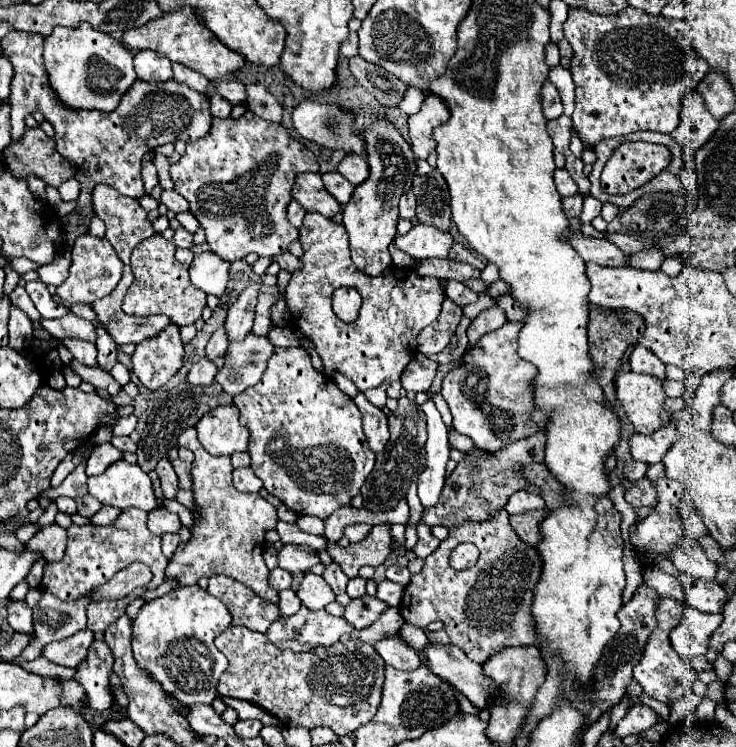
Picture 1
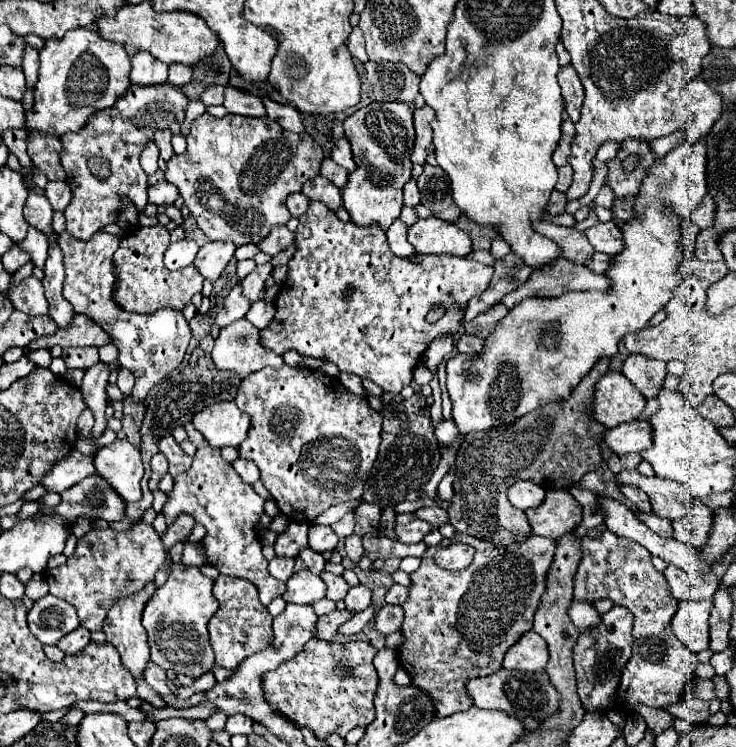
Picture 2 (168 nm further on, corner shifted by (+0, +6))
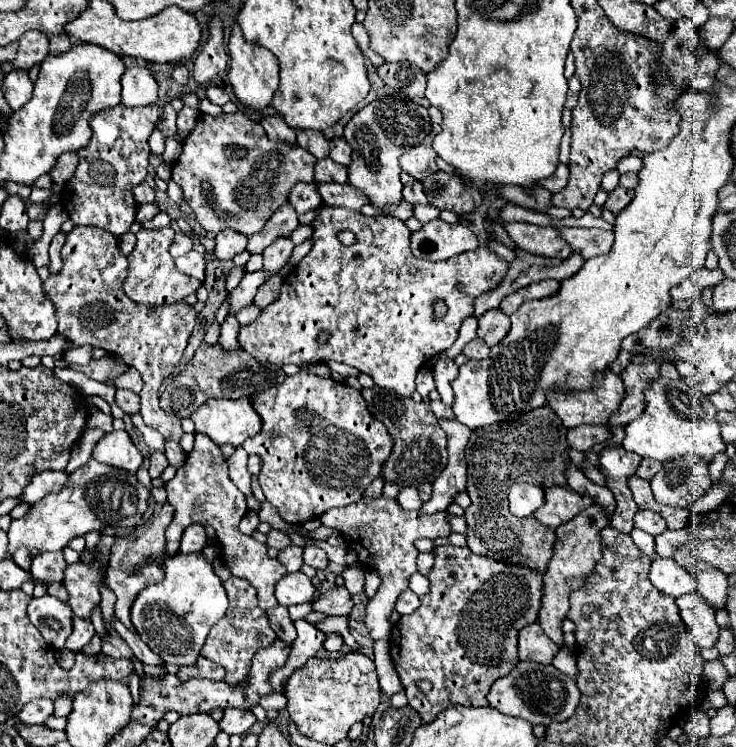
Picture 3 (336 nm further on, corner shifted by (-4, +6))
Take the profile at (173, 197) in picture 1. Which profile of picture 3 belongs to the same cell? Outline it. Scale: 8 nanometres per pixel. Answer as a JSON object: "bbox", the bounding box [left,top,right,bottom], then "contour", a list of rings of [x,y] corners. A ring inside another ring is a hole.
{"bbox":[134,183,156,203],"contour":[[[146,183],[136,185],[134,187],[134,199],[138,203],[154,203],[156,201],[156,189],[150,187],[150,185],[146,185]]]}

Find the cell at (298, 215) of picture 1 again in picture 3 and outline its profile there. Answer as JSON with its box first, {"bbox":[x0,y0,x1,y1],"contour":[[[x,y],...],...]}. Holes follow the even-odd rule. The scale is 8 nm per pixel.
{"bbox":[288,183,322,215],"contour":[[[296,183],[290,197],[288,197],[288,203],[294,207],[294,211],[298,215],[302,215],[306,211],[320,207],[322,197],[316,191],[316,183]]]}

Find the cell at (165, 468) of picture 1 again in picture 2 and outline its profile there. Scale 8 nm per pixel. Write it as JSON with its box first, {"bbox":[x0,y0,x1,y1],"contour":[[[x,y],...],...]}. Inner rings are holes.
{"bbox":[148,453,168,491],"contour":[[[156,453],[152,457],[152,461],[150,461],[150,467],[152,467],[152,477],[150,477],[148,485],[150,485],[150,491],[156,491],[160,477],[168,471],[168,461],[166,461],[166,457],[162,453]]]}

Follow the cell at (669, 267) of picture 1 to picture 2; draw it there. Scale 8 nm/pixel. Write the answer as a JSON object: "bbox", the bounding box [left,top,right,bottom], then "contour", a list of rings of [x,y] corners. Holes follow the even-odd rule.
{"bbox":[682,221,700,259],"contour":[[[686,221],[684,225],[684,231],[682,231],[682,251],[688,259],[694,257],[694,243],[696,243],[696,237],[700,233],[700,227],[694,223],[694,221]]]}

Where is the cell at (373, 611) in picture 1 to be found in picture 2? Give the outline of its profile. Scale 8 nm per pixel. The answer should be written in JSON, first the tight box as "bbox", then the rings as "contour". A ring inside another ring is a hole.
{"bbox":[316,609,352,641],"contour":[[[342,609],[342,611],[332,611],[324,617],[318,617],[318,623],[316,623],[316,639],[320,641],[332,641],[336,637],[336,629],[348,621],[352,615],[348,609]]]}

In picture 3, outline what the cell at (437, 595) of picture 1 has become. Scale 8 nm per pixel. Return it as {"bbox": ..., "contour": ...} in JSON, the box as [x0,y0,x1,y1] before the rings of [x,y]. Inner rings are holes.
{"bbox":[390,547,542,723],"contour":[[[434,547],[434,567],[428,573],[430,591],[420,597],[420,607],[412,615],[402,615],[392,627],[390,655],[394,667],[402,679],[408,705],[412,705],[424,719],[432,723],[436,713],[454,705],[484,707],[488,705],[486,693],[492,683],[508,675],[518,663],[518,631],[538,619],[540,597],[542,597],[542,573],[526,569],[522,565],[510,565],[470,553],[468,547]],[[418,681],[430,681],[432,691],[422,693]]]}

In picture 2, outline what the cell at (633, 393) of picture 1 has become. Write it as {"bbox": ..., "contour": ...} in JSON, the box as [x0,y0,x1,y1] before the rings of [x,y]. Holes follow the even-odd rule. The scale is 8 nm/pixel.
{"bbox":[590,371,646,429],"contour":[[[608,371],[594,385],[594,401],[590,405],[590,417],[606,429],[634,421],[646,407],[638,389],[626,381],[622,373]]]}

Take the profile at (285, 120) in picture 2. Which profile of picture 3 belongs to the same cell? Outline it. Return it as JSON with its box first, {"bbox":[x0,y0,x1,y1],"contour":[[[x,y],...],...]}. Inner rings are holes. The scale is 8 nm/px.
{"bbox":[296,129,328,159],"contour":[[[302,129],[302,133],[296,133],[296,143],[304,149],[308,149],[312,155],[316,155],[318,159],[328,157],[328,139],[322,133],[314,133],[314,131],[306,131]]]}

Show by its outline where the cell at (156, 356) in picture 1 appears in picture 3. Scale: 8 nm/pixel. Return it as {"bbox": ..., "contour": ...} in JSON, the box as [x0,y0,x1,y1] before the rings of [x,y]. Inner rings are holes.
{"bbox":[44,227,196,469],"contour":[[[74,227],[66,235],[62,261],[62,271],[58,275],[50,275],[44,281],[44,291],[50,293],[50,301],[56,305],[58,331],[66,335],[74,347],[102,347],[104,351],[122,357],[128,367],[140,371],[144,381],[144,387],[140,391],[140,415],[144,417],[144,423],[148,427],[156,429],[166,439],[164,453],[170,465],[180,469],[186,463],[188,455],[180,447],[184,431],[178,417],[166,415],[160,409],[158,387],[172,375],[184,355],[186,341],[196,325],[194,307],[186,305],[184,301],[162,307],[146,307],[130,301],[122,293],[122,281],[126,277],[128,261],[120,251],[118,239],[102,229]]]}

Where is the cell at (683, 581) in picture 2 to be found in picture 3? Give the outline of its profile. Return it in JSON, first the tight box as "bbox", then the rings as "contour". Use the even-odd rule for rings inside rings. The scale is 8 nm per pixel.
{"bbox":[650,559,696,597],"contour":[[[654,559],[650,567],[650,581],[658,587],[658,591],[670,597],[680,597],[696,589],[694,575],[678,567],[674,559]]]}

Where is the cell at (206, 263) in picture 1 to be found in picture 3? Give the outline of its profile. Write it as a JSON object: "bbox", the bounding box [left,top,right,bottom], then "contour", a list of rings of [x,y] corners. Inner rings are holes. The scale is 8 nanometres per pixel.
{"bbox":[214,229,248,261],"contour":[[[224,229],[222,233],[216,235],[216,247],[214,247],[214,257],[218,261],[232,261],[234,255],[242,253],[246,249],[248,239],[232,229]]]}

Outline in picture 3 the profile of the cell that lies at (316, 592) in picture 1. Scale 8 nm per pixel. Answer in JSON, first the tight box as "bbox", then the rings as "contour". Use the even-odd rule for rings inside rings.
{"bbox":[276,571,316,605],"contour":[[[302,571],[284,575],[278,585],[276,585],[276,599],[280,605],[296,605],[296,603],[306,603],[312,601],[314,593],[316,593],[316,585],[312,583],[312,579],[308,575],[304,575]]]}

